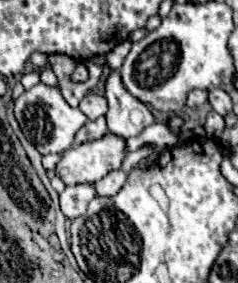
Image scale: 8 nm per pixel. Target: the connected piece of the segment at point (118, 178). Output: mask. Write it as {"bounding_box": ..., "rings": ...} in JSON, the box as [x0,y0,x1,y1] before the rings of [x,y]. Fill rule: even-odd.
{"bounding_box":[94,169,128,197],"rings":[[[118,169],[118,171],[110,171],[106,177],[102,177],[100,181],[96,181],[94,187],[96,187],[98,195],[112,197],[112,195],[116,195],[122,189],[122,185],[126,183],[126,179],[128,179],[128,173],[124,173],[122,169]]]}

